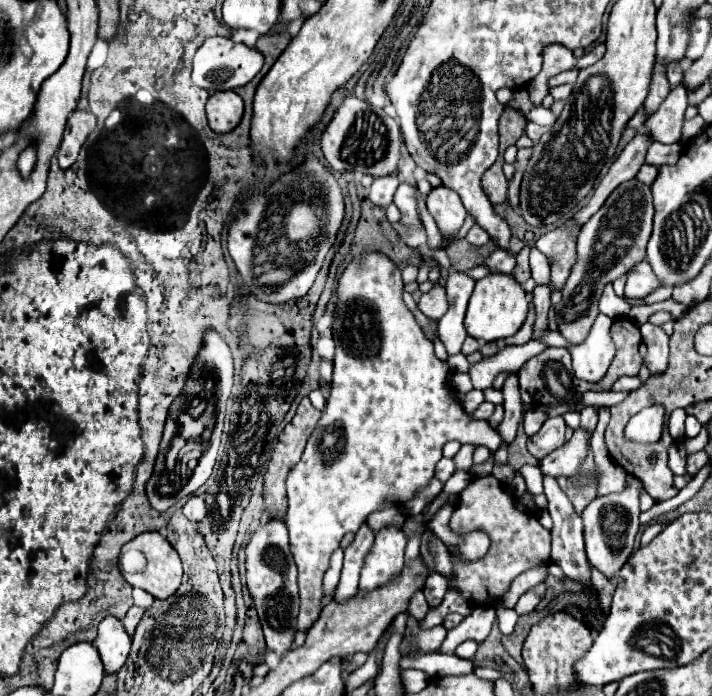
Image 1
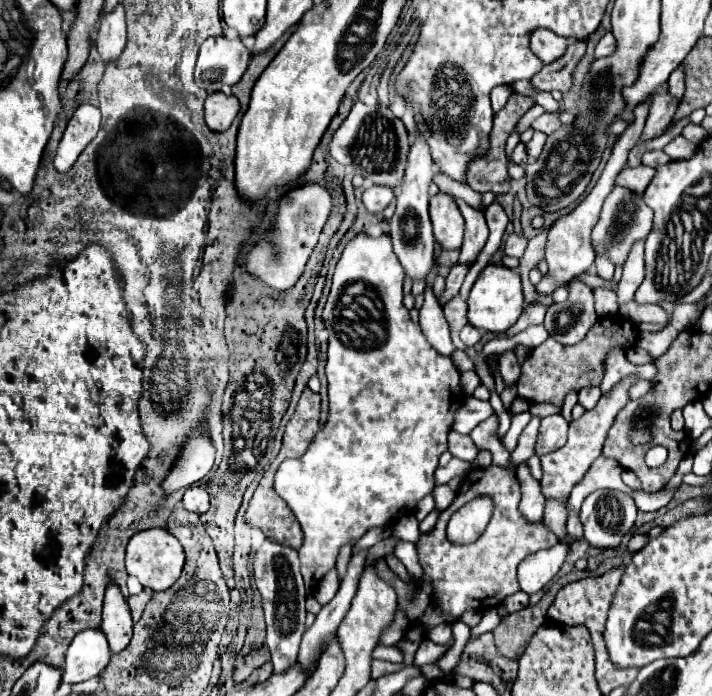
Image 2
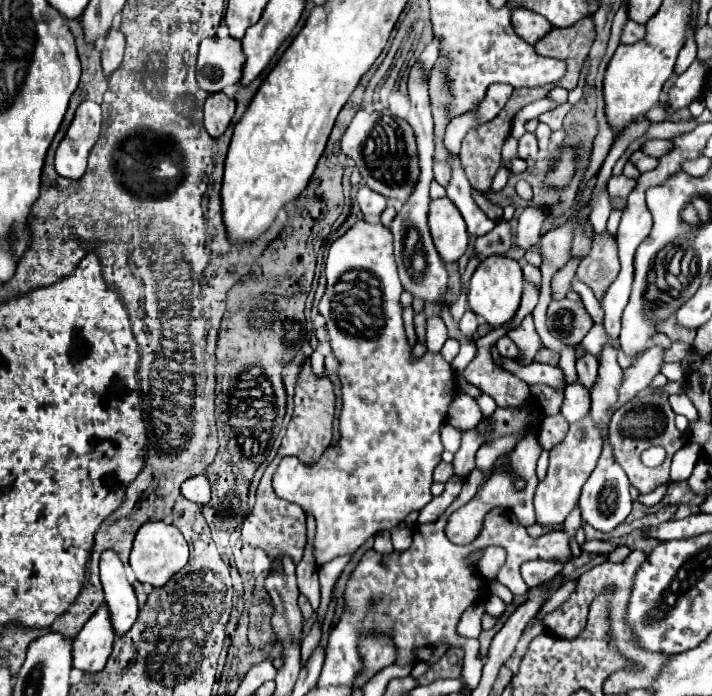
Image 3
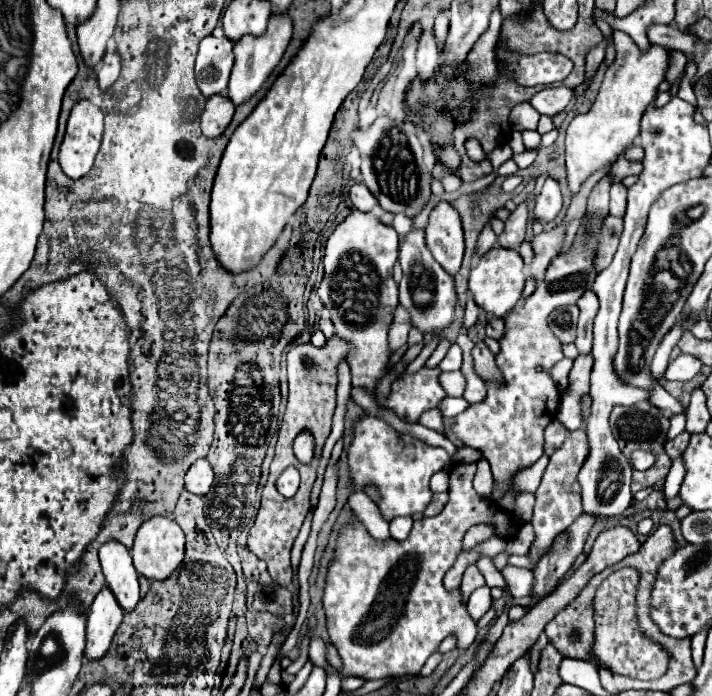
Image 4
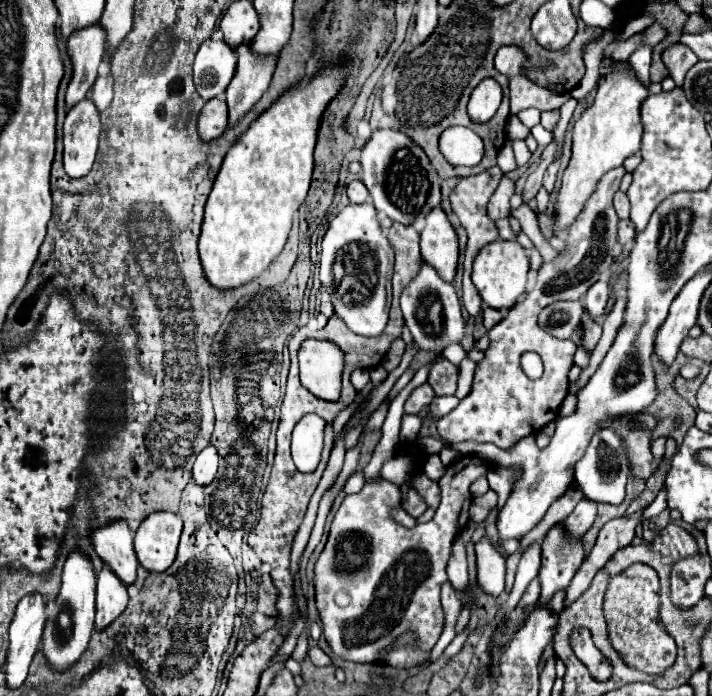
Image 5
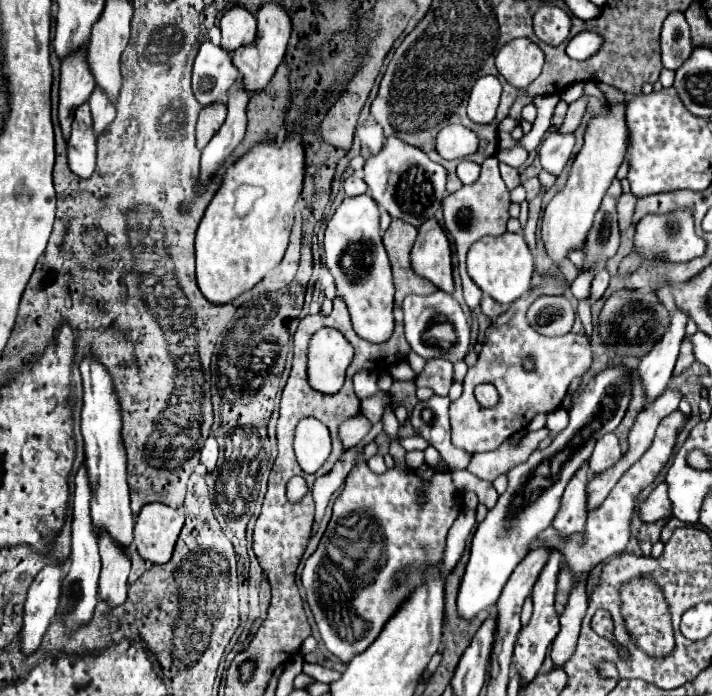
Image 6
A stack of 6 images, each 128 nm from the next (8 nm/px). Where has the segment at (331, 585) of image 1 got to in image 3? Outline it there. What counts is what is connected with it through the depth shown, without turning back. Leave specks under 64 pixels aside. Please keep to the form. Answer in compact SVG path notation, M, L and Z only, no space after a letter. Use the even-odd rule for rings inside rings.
M317 619L311 628L310 633L301 642L301 664L304 665L308 661L308 658L312 655L312 652L319 644L321 639L322 629L320 622Z

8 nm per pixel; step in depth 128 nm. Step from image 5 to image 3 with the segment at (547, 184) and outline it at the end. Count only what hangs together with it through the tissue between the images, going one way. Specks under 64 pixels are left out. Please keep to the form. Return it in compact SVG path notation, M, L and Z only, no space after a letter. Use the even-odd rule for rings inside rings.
M526 208L520 218L518 218L518 226L514 232L514 244L522 250L528 250L530 246L536 246L540 242L542 236L542 224L546 220L546 212L542 212L540 208Z

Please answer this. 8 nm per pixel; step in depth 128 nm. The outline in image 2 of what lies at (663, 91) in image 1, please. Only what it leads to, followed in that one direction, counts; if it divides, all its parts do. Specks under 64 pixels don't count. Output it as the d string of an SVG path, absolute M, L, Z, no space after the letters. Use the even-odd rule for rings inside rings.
M650 100L646 102L640 102L636 108L634 108L634 122L626 128L626 132L620 136L620 140L616 142L614 150L612 150L612 156L600 176L600 180L596 182L596 186L592 188L592 192L574 206L572 212L564 214L562 218L558 218L550 230L548 230L548 240L546 240L546 262L548 262L548 274L542 276L542 280L536 284L536 290L540 294L552 294L556 288L560 288L562 284L570 282L572 278L584 274L592 264L594 264L594 250L592 246L588 244L588 236L592 232L592 226L596 224L598 216L600 216L600 208L602 208L602 202L604 198L610 194L610 190L614 188L614 180L616 176L620 174L620 170L624 168L626 160L628 160L628 152L632 150L632 146L640 140L640 132L646 124L646 118L648 118L648 108L650 108Z

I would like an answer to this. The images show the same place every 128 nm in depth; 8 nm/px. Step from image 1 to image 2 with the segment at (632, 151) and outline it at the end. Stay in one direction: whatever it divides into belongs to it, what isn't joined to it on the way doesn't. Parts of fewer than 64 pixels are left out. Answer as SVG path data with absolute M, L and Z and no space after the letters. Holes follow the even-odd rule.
M668 92L654 94L654 100L650 102L650 116L646 120L640 142L648 142L648 140L662 136L668 130L676 108L678 108L678 100L672 100L672 96L668 96Z

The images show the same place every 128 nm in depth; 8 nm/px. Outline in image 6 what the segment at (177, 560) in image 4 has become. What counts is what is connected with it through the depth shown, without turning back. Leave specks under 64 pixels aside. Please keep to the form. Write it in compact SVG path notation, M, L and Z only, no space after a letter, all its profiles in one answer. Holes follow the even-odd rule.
M146 504L134 526L134 544L138 554L152 564L166 564L172 558L174 544L184 526L184 512L164 504Z

